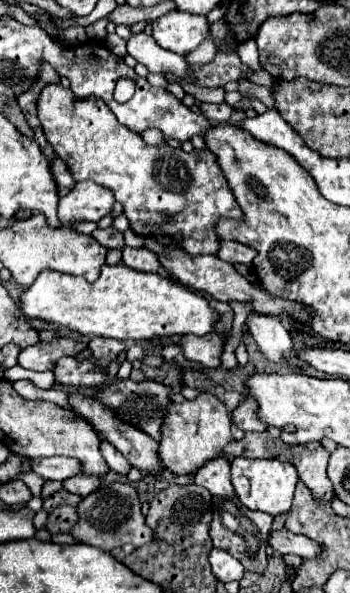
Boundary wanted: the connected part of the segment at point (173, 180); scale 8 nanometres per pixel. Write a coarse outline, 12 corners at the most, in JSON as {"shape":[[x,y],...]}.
{"shape":[[41,90],[47,142],[133,232],[215,254],[243,218],[209,150],[149,146],[105,102]]}

